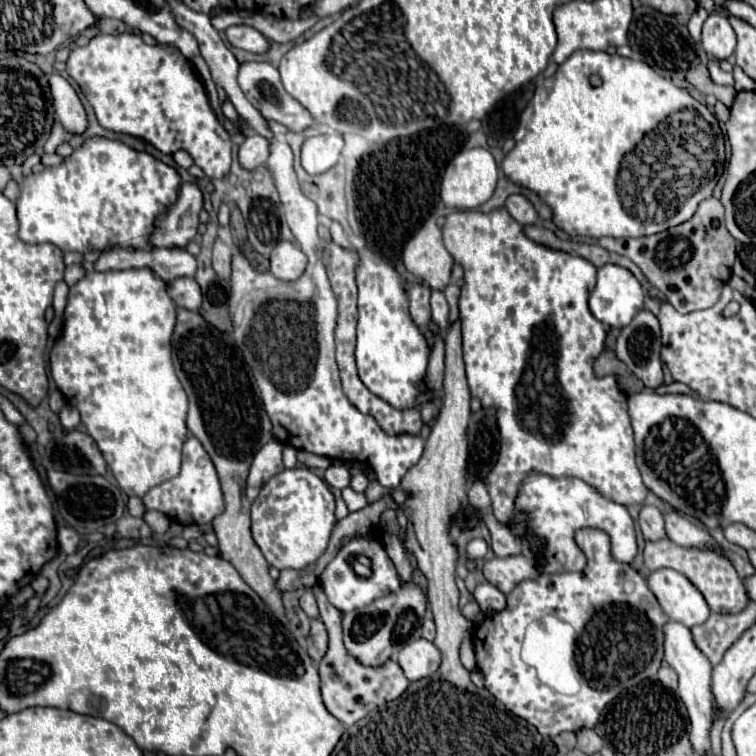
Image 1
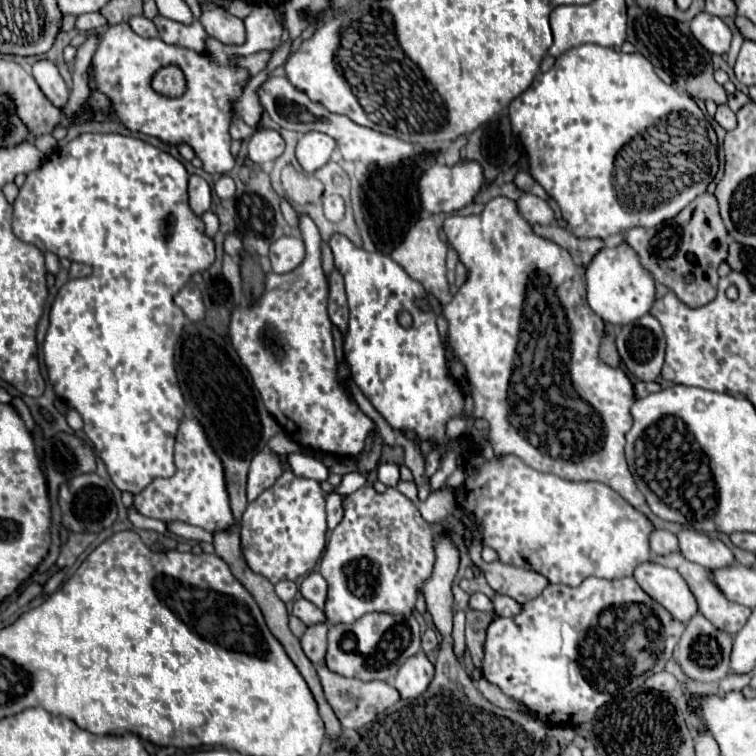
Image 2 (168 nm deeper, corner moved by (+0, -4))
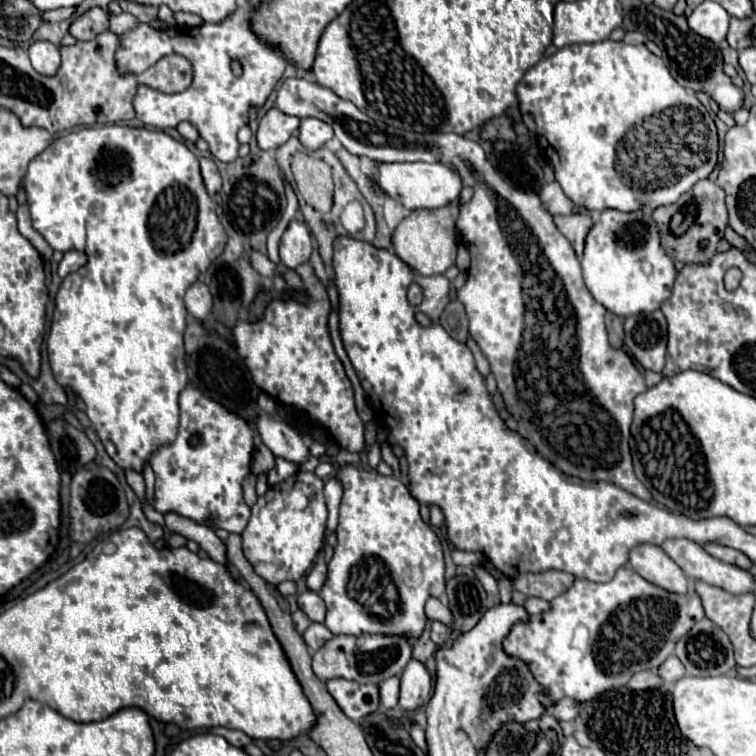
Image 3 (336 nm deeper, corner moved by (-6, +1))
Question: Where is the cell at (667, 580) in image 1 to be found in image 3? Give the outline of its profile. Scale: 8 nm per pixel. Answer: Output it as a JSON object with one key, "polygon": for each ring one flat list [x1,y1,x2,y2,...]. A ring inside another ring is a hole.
{"polygon":[[636,546,630,552,628,562,642,578,672,594,686,594,690,588,690,582,682,568,672,558,668,558,660,546]]}

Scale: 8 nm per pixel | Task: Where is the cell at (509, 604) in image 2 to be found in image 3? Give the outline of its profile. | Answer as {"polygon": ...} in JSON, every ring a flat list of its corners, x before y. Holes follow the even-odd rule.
{"polygon":[[528,598,528,600,524,602,524,610,526,610,528,614,540,614,540,612,548,610,548,602,546,602,546,600,540,600,540,598]]}

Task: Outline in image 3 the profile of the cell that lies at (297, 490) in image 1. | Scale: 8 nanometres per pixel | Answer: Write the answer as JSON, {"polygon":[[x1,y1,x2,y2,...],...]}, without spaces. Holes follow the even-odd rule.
{"polygon":[[296,472,294,476,270,486,264,496,252,506,252,516,242,532,244,556,258,576,270,584,284,580,300,580,314,564,326,536,326,504,324,482,314,472]]}

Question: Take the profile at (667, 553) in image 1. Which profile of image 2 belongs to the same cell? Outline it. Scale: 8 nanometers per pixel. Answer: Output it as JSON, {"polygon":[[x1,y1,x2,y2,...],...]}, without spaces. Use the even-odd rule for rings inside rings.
{"polygon":[[670,553,666,557,652,557,652,561,656,561,658,565,676,569,686,579,692,595,698,601,698,611,712,625,716,625,718,629,726,631,732,637,744,627,744,623,750,615,750,609,728,601,722,595,722,591,710,581,708,569,684,559,680,553]]}

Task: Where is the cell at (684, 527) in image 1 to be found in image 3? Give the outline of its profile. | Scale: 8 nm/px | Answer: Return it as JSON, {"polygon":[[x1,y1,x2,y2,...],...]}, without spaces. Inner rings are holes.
{"polygon":[[706,542,706,544,702,544,702,548,704,548,710,556,714,556,714,558,718,558,718,560,722,560,722,562,734,564,734,566,738,566,738,568,748,570,748,568,752,566,750,558,746,558,746,554,742,554,740,550,734,550,734,548,728,548,728,546,720,546,720,544,714,544,714,542]]}

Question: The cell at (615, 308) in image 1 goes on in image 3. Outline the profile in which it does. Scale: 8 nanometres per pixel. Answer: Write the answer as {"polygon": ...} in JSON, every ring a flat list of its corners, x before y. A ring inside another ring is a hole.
{"polygon":[[650,208,628,214,620,210,604,210,586,238,582,272,584,284,594,300,622,318,658,310,670,296,676,278,674,260,662,254]]}

